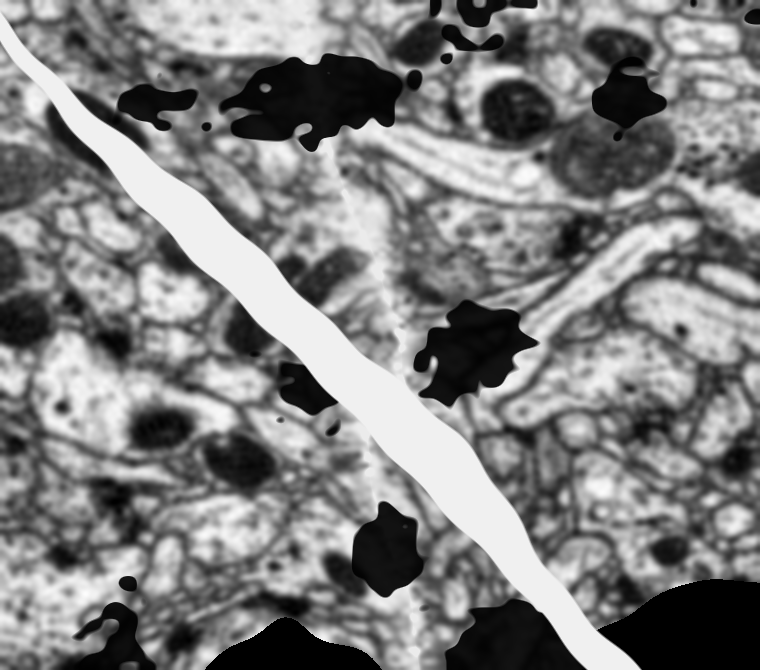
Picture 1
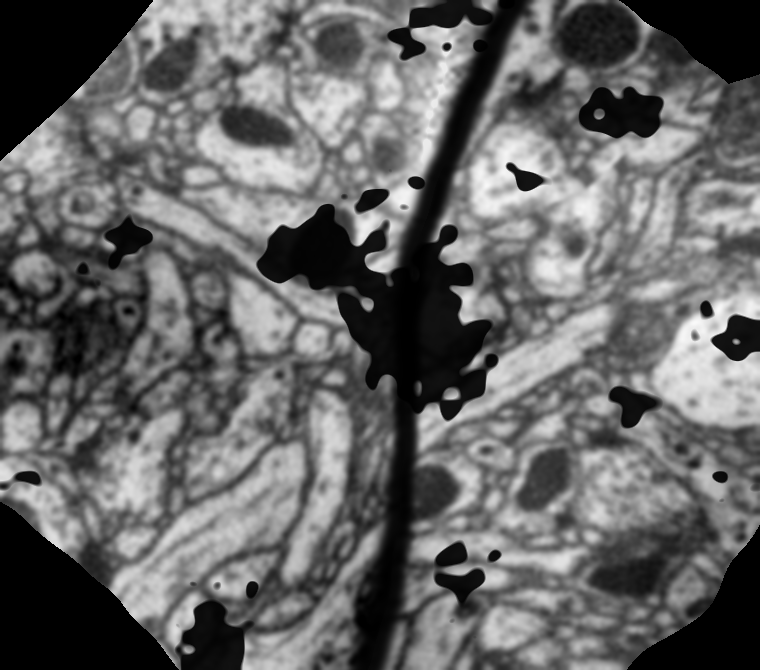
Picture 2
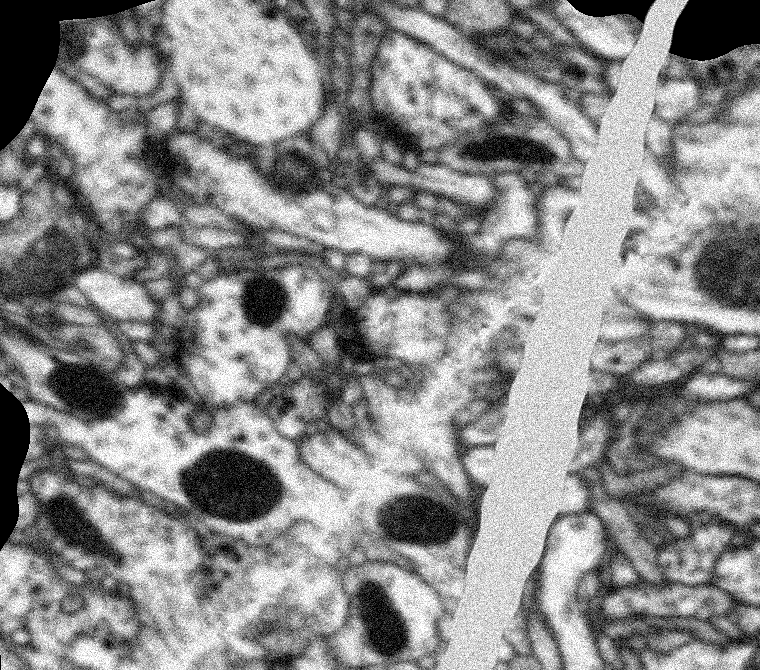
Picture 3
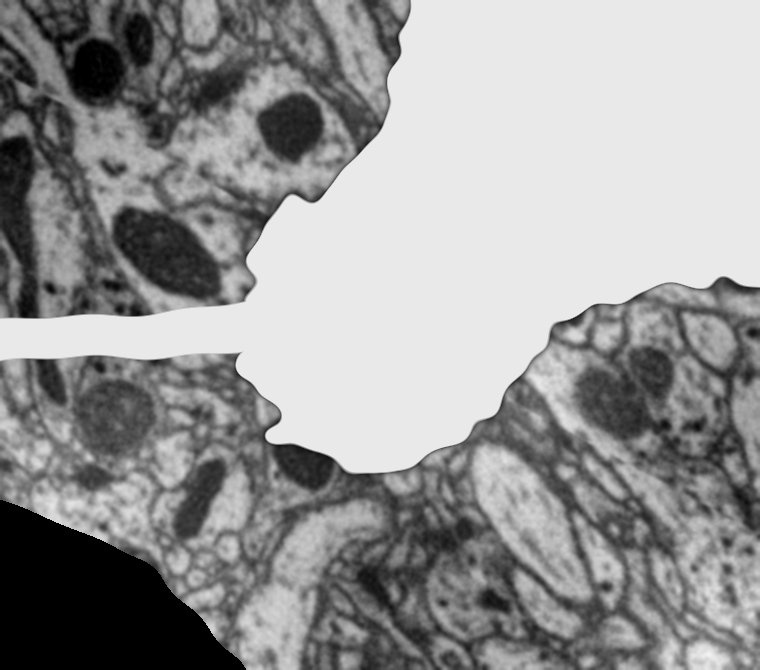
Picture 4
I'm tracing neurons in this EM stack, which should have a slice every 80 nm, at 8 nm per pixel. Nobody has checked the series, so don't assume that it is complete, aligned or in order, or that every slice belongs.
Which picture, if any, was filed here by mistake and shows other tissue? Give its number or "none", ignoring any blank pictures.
none

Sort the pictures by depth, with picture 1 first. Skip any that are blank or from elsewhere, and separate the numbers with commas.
1, 2, 3, 4

